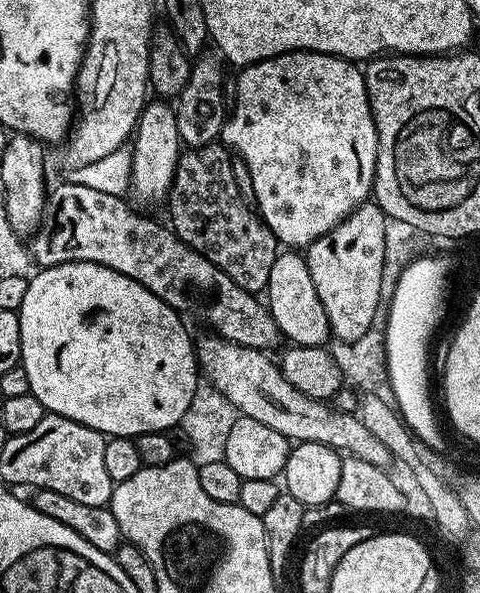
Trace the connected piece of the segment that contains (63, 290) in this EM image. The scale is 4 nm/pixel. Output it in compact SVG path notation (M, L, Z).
M83 261L42 267L39 274L28 281L28 292L24 294L24 303L20 303L16 312L20 319L20 343L22 344L20 364L24 367L24 371L28 371L30 392L36 399L40 399L40 403L44 403L44 407L49 412L78 421L81 425L92 427L97 433L103 435L136 438L148 431L160 433L173 430L173 425L175 428L181 422L184 411L188 411L188 403L192 403L192 395L200 384L200 366L196 356L195 342L192 337L190 341L190 333L182 322L185 320L178 310L164 303L156 295L152 295L152 291L136 283L136 279L128 279L128 275L120 275L120 271L112 271L103 265Z

